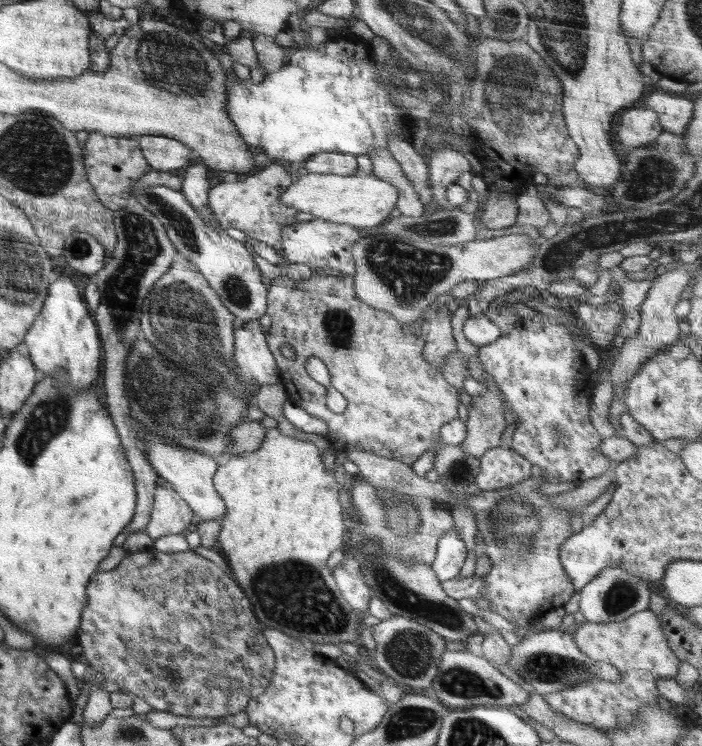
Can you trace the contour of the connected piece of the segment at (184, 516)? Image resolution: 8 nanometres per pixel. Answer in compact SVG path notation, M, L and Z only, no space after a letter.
M160 477L157 480L150 522L143 528L154 541L157 538L185 532L193 518L191 506Z

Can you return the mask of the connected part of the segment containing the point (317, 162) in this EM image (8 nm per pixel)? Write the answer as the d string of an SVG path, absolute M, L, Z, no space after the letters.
M321 152L310 156L304 164L310 173L350 176L359 172L356 157L350 153Z

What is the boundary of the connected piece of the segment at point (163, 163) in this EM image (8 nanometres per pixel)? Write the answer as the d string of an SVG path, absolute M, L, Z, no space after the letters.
M139 135L137 139L138 146L152 169L176 170L197 159L189 146L172 137Z

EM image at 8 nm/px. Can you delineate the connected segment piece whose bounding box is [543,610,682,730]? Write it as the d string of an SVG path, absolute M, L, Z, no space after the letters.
M651 610L637 612L626 620L617 623L586 622L572 633L578 648L586 656L598 662L616 665L621 674L620 682L606 682L591 678L579 682L577 686L543 695L545 701L568 717L582 724L602 728L626 728L636 720L642 704L657 704L657 682L678 674L681 661L676 658L664 636L661 619Z

